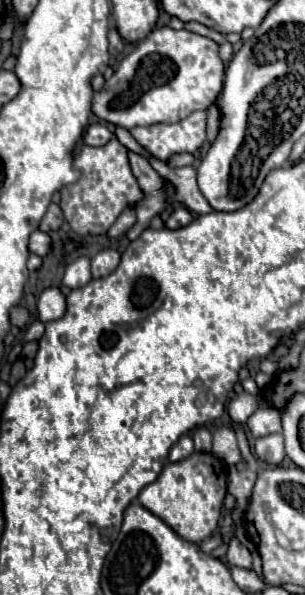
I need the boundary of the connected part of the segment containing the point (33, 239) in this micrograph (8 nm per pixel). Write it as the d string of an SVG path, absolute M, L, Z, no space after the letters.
M40 229L34 231L34 233L30 235L28 247L30 247L32 253L36 253L36 255L40 255L40 257L48 255L48 253L50 253L50 235L44 233L44 231L40 231Z

